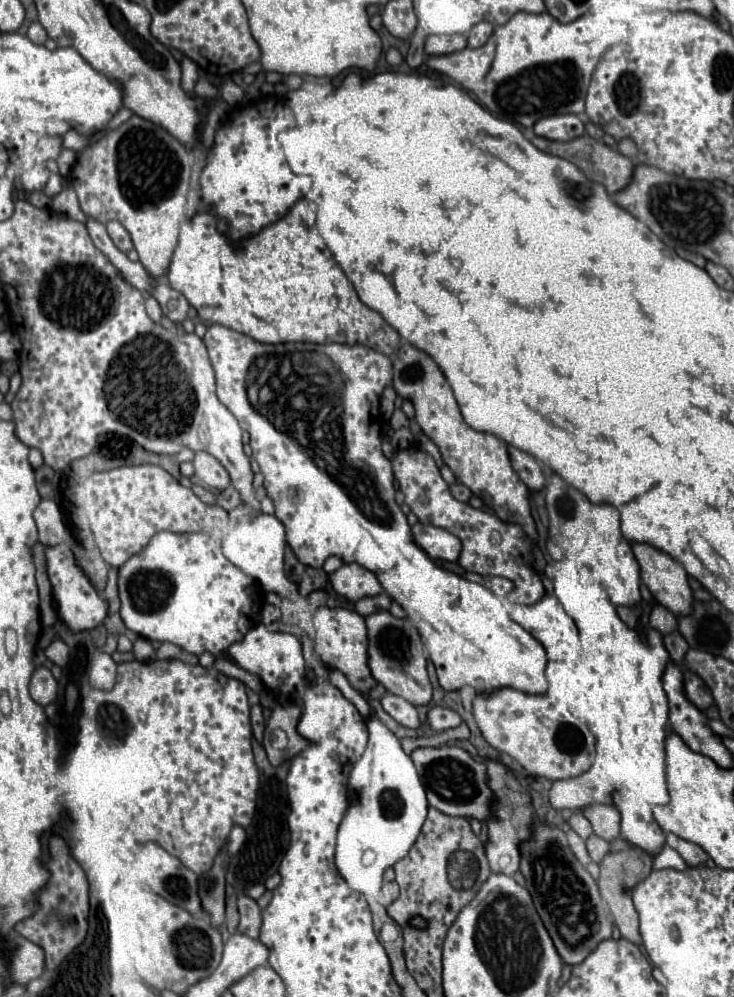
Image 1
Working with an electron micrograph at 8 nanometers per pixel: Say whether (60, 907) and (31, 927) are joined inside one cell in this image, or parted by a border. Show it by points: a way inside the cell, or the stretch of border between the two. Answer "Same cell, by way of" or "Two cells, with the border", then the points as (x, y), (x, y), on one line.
Same cell, by way of (45, 918)

